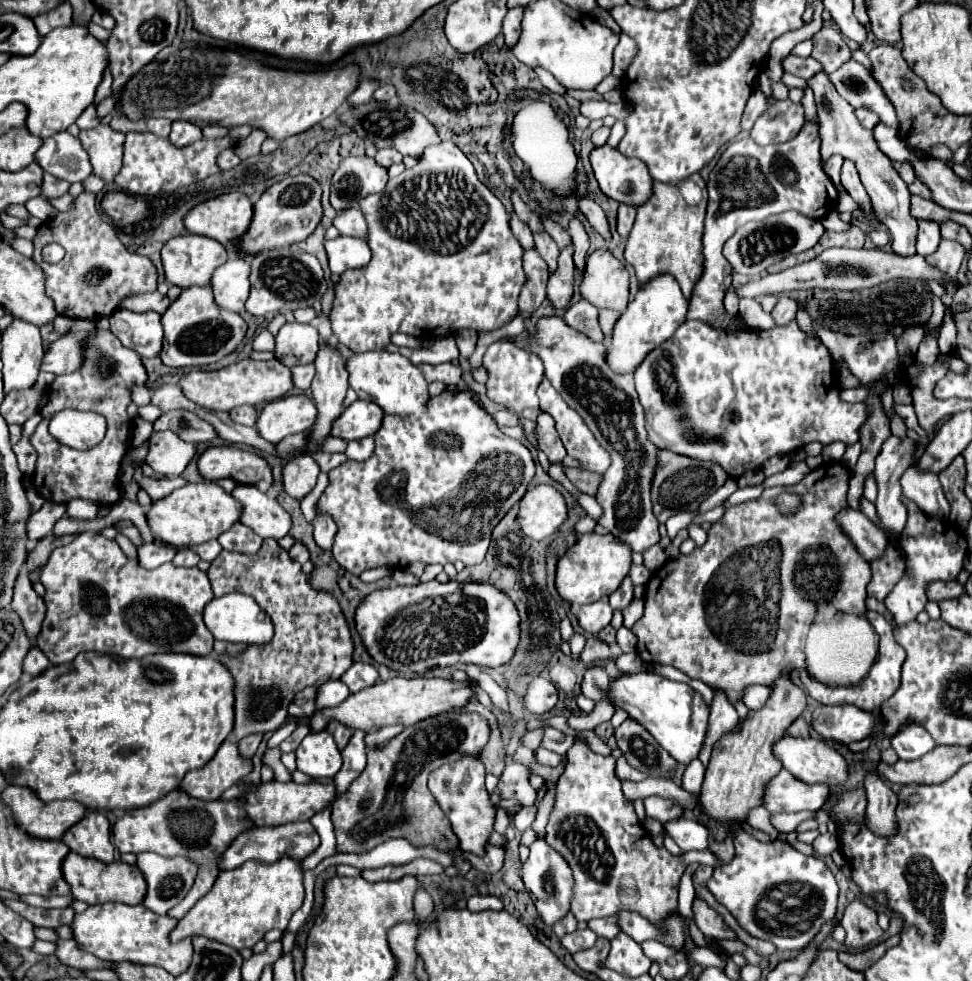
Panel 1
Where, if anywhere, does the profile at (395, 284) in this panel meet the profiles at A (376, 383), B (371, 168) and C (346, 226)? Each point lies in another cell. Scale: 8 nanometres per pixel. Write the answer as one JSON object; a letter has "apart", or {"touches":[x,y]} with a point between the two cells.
{"A":{"touches":[368,351]},"B":{"touches":[373,193]},"C":{"touches":[365,221]}}

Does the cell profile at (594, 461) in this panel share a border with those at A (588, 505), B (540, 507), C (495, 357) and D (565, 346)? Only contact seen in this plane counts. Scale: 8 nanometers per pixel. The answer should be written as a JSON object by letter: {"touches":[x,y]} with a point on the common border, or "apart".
{"A":"apart","B":"apart","C":{"touches":[537,395]},"D":{"touches":[583,420]}}

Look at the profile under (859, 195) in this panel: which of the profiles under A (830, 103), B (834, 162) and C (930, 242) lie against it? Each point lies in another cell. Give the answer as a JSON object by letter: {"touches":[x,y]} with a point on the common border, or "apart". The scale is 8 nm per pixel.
{"A":{"touches":[863,186]},"B":{"touches":[839,173]},"C":"apart"}

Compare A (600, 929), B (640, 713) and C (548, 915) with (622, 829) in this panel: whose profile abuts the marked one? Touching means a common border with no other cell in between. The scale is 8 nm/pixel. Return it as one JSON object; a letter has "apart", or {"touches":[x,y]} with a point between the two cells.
{"A":{"touches":[602,917]},"B":"apart","C":{"touches":[568,865]}}

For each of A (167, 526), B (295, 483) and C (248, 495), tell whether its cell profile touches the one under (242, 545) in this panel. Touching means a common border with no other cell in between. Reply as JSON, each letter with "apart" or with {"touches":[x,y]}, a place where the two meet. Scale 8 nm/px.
{"A":{"touches":[228,530]},"B":"apart","C":{"touches":[251,530]}}

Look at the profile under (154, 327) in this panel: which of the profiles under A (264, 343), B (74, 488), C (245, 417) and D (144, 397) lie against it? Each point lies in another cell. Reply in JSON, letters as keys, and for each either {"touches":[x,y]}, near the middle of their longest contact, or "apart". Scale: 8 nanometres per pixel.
{"A":"apart","B":{"touches":[124,344]},"C":"apart","D":"apart"}

